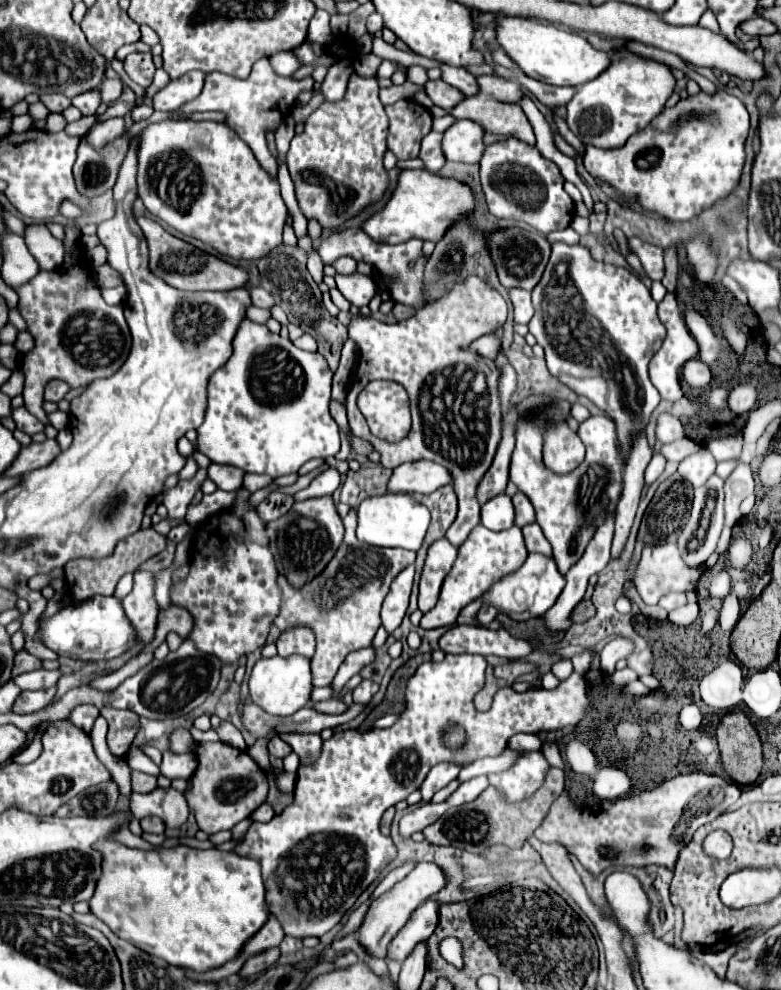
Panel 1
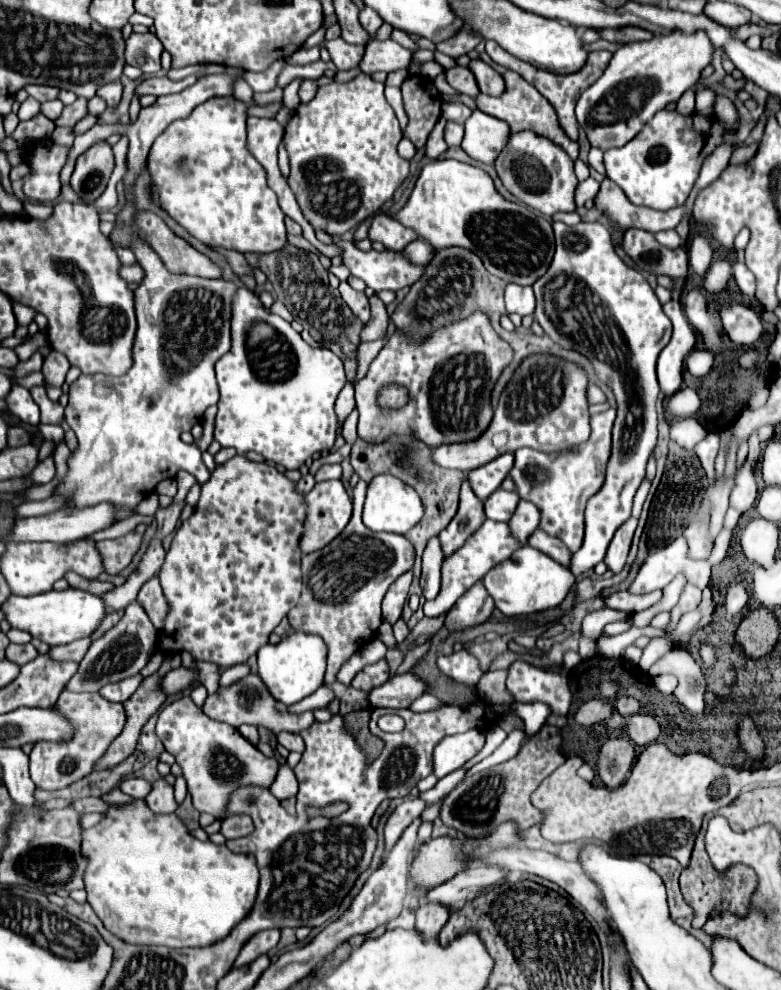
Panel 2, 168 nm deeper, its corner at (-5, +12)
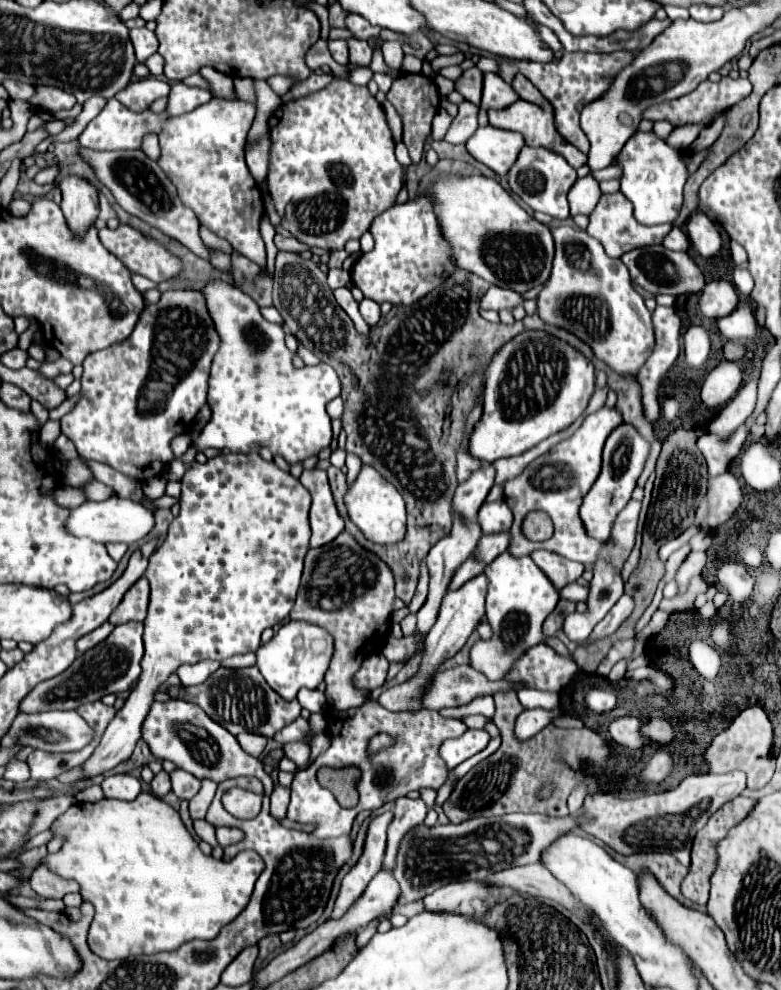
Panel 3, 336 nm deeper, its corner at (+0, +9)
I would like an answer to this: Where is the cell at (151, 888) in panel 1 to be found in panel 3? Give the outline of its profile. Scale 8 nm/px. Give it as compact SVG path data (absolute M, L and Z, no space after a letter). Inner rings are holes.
M141 793L133 801L103 799L97 803L75 803L51 829L55 835L65 837L65 845L55 855L47 855L45 863L57 875L73 877L81 885L83 901L93 903L95 917L89 929L89 947L103 959L175 951L193 939L215 939L221 927L245 909L259 871L263 871L263 859L255 851L241 851L231 861L217 861L213 855L205 855L185 829L179 813L151 793Z

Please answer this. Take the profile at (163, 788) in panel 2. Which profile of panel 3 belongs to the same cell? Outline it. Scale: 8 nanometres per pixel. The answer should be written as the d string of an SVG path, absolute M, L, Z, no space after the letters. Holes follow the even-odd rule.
M165 771L157 773L155 779L151 781L151 789L153 789L153 795L155 797L165 797L169 791L171 791L171 781L169 781L169 775Z

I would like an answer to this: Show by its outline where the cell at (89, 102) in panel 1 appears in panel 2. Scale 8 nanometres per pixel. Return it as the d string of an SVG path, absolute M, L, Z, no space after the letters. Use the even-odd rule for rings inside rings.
M78 98L72 106L66 106L64 112L60 114L60 118L54 120L56 126L74 126L78 120L82 120L86 116L86 100Z

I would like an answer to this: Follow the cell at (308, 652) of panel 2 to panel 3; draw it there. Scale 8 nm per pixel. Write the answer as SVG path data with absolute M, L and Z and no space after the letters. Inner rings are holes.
M303 621L285 623L275 637L257 649L257 667L269 687L285 701L293 701L301 687L317 689L333 655L333 639L321 627Z

